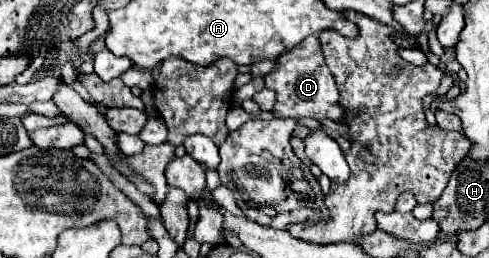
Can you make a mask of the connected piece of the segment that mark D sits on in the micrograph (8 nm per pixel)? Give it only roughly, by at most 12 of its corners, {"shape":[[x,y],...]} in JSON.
{"shape":[[315,35],[265,75],[283,119],[339,121],[335,79]]}

